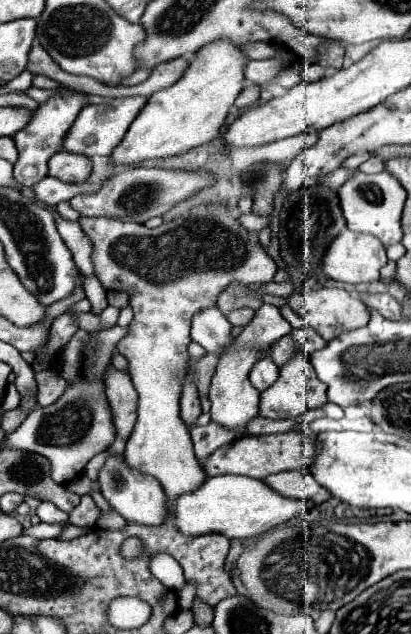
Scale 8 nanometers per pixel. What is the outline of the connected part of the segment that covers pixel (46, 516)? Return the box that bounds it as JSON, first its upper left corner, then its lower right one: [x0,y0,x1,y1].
[35,502,67,522]

